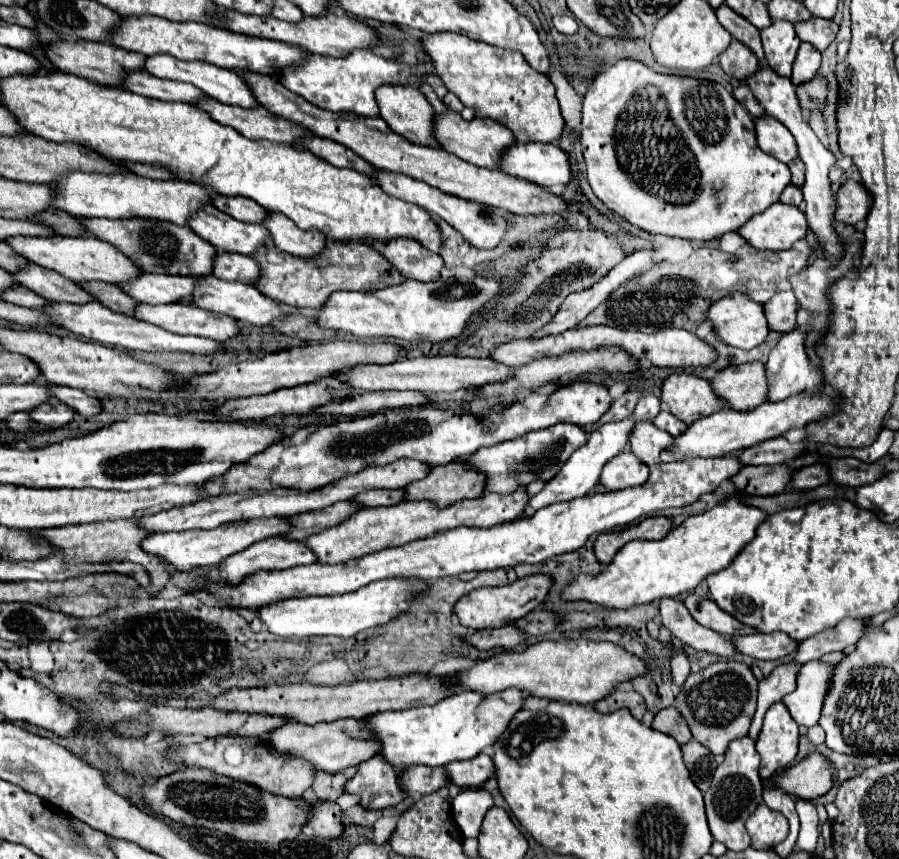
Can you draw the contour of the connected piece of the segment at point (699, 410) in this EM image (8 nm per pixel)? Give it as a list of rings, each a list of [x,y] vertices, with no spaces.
[[[675,372],[663,382],[661,400],[667,402],[671,414],[685,424],[693,424],[699,416],[709,416],[711,412],[727,408],[727,402],[715,396],[707,380],[687,372]]]

